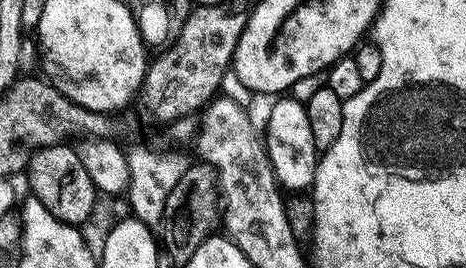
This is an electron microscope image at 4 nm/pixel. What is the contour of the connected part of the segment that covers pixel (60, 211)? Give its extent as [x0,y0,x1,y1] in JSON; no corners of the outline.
[29,144,100,227]

